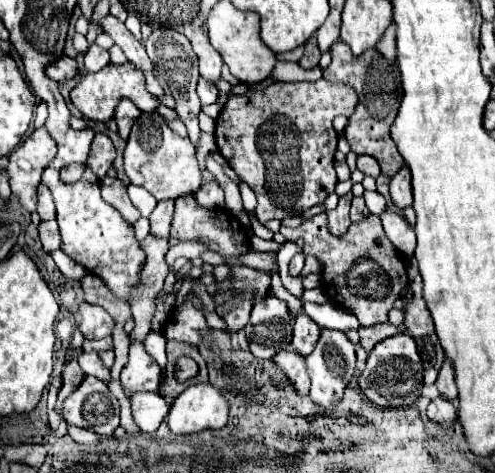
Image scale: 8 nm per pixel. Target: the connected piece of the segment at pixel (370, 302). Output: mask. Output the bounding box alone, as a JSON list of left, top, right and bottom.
[281,213,409,327]

